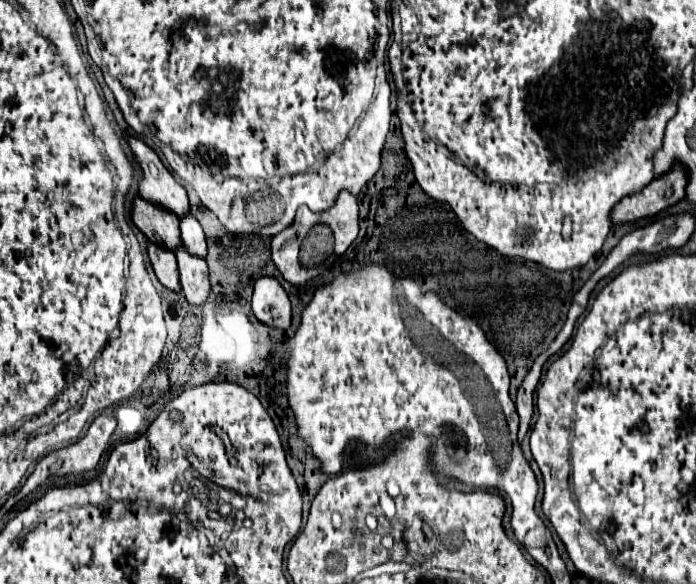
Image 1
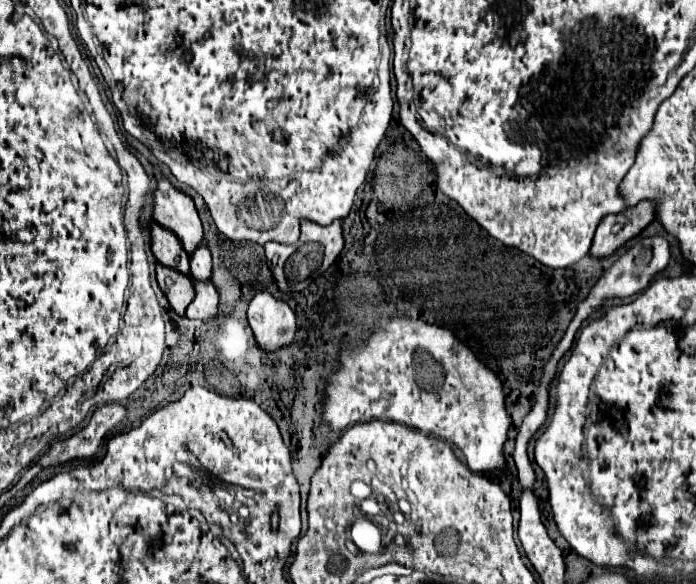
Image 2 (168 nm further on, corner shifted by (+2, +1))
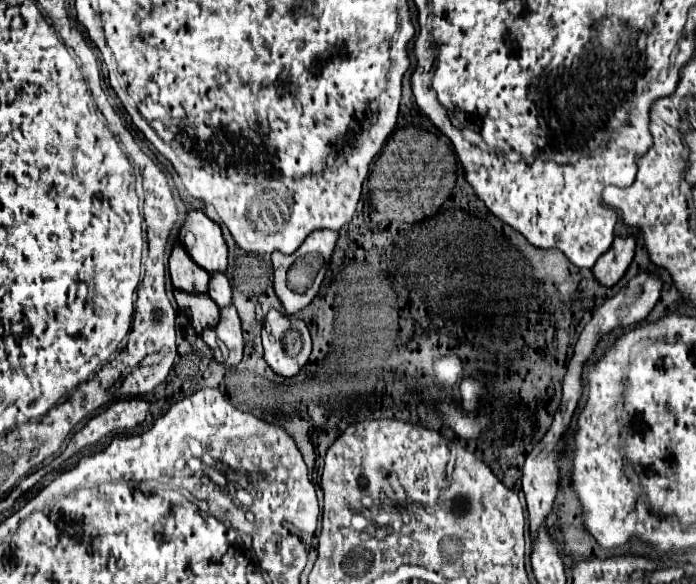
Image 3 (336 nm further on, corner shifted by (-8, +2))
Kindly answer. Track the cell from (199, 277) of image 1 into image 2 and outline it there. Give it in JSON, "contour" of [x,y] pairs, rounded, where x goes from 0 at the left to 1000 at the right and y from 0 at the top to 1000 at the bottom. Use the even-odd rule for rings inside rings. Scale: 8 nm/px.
{"contour":[[[279,483],[279,493],[282,493],[282,510],[270,524],[267,541],[273,548],[290,548],[290,551],[310,545],[313,541],[313,500],[310,500],[310,493],[305,486],[287,486],[287,483]]]}

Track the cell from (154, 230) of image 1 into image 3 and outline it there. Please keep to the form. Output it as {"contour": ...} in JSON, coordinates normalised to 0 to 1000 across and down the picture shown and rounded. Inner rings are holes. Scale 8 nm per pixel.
{"contour":[[[259,413],[250,416],[247,437],[244,437],[244,474],[253,495],[270,498],[270,502],[296,502],[299,498],[299,478],[296,464],[290,464],[261,423]]]}

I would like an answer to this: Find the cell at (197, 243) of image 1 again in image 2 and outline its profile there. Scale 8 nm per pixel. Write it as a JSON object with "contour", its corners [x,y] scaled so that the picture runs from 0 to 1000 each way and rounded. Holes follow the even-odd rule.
{"contour":[[[290,418],[290,425],[284,425],[276,438],[273,438],[273,455],[276,455],[276,466],[273,473],[284,483],[302,483],[305,476],[305,438],[302,438],[302,428]]]}

